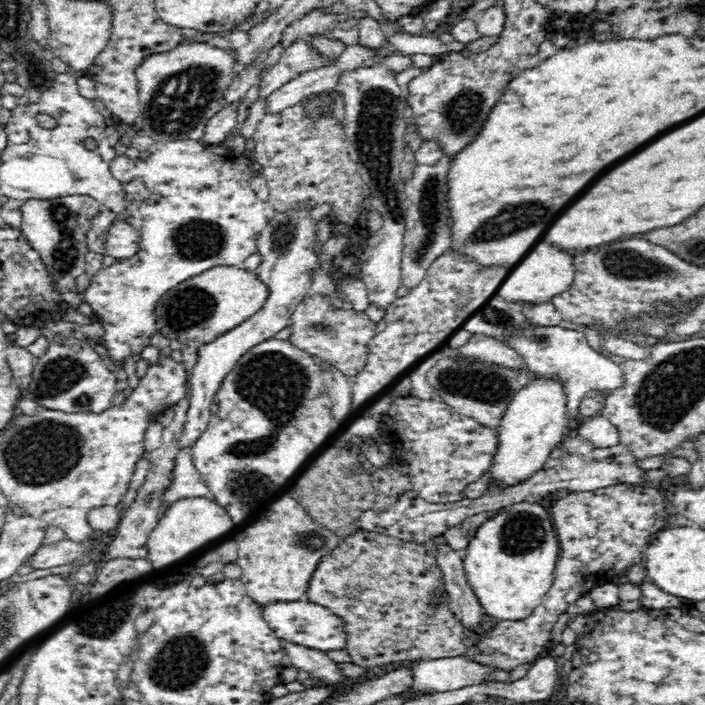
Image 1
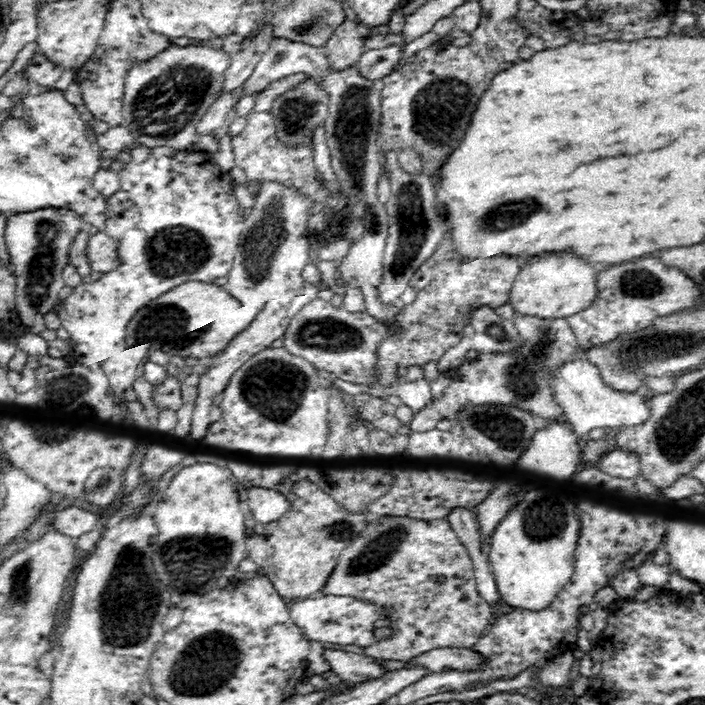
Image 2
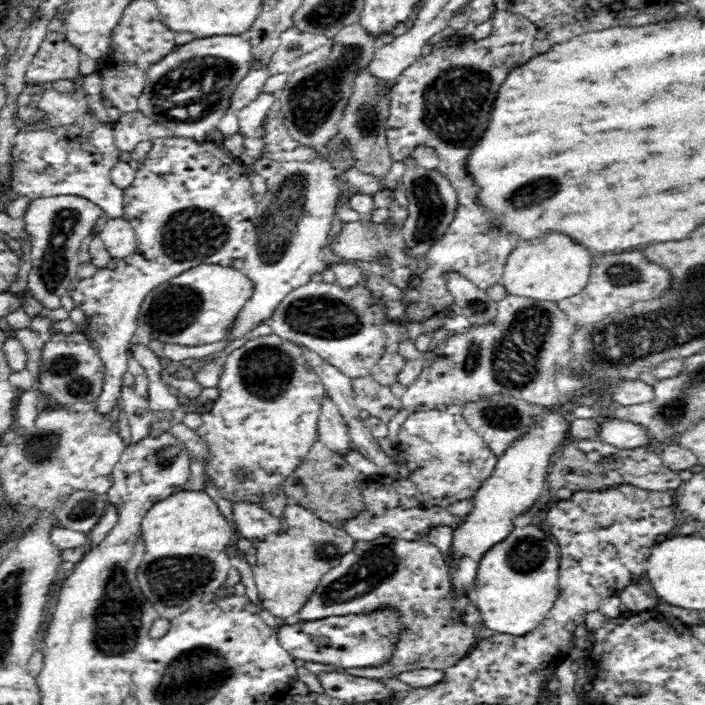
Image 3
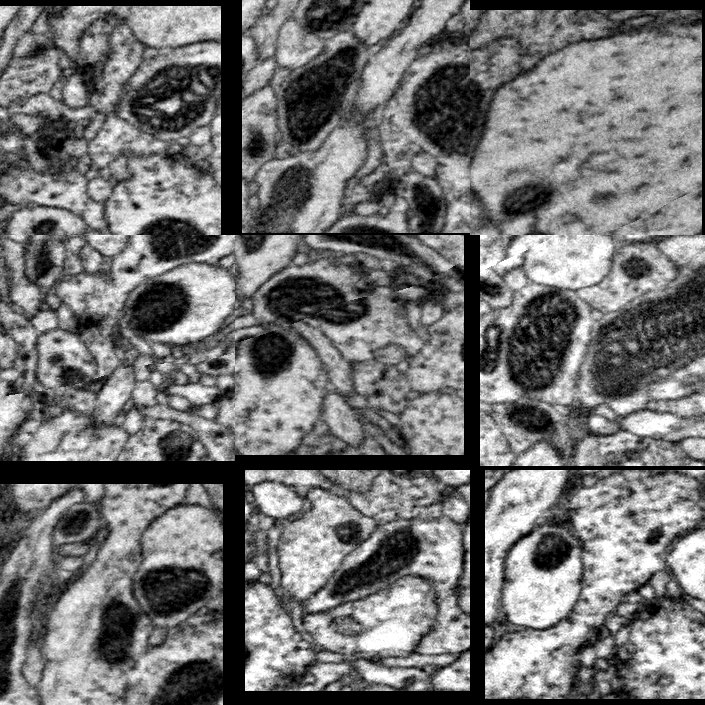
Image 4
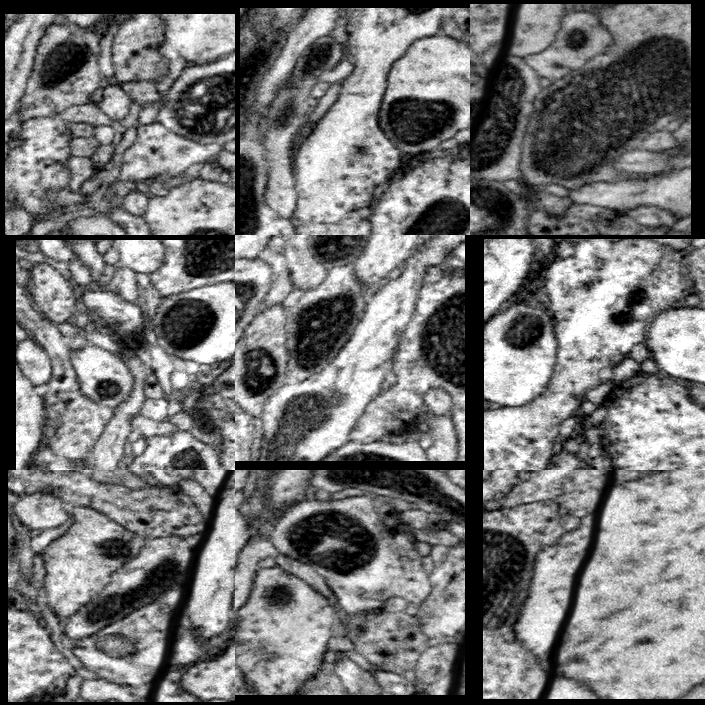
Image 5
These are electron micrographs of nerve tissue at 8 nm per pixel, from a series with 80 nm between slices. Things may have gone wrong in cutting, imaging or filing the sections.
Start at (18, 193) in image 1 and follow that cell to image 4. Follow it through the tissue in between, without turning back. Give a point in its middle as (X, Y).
(63, 184)

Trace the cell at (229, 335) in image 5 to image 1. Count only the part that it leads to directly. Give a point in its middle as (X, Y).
(202, 308)

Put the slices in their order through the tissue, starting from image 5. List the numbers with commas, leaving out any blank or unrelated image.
5, 4, 3, 2, 1

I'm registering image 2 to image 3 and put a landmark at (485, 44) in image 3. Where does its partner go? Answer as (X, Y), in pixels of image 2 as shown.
(472, 52)

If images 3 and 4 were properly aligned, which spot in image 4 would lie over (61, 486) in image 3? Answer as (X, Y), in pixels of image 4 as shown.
(58, 497)

